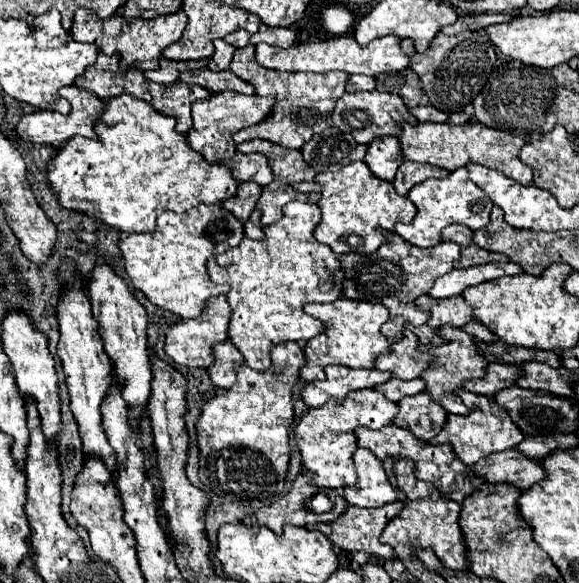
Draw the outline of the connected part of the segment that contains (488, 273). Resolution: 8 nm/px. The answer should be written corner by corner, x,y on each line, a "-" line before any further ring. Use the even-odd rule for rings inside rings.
511,261
485,263
485,265
467,267
467,269
451,269
449,273
445,273
435,281
435,285
429,289
429,297
445,299
445,297
461,295
465,287
473,287
483,281
491,281
505,275
519,275
519,273
523,273
523,269

